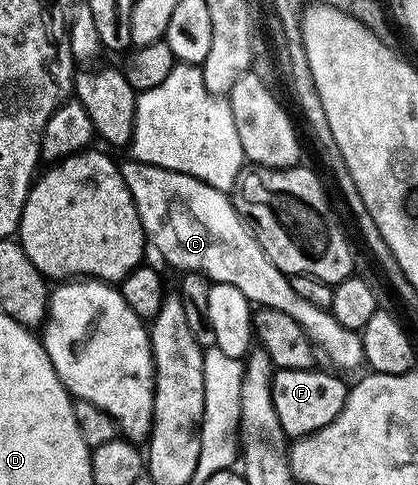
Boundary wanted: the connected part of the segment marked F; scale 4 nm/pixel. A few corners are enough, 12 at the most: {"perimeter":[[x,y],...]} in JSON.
{"perimeter":[[330,370],[275,371],[272,406],[287,437],[311,436],[346,405]]}

